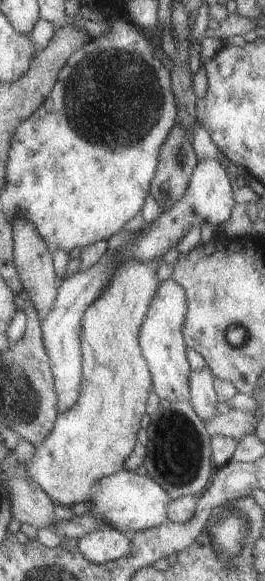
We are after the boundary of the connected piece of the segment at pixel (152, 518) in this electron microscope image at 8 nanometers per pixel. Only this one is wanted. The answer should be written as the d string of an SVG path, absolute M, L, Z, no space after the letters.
M126 469L101 480L92 495L94 498L89 504L90 510L105 517L108 526L125 533L145 531L164 524L168 520L168 509L172 502L170 494L158 481Z

